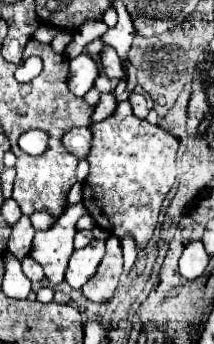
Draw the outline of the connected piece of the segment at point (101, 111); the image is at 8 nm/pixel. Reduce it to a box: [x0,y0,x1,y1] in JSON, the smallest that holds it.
[91,93,117,123]

